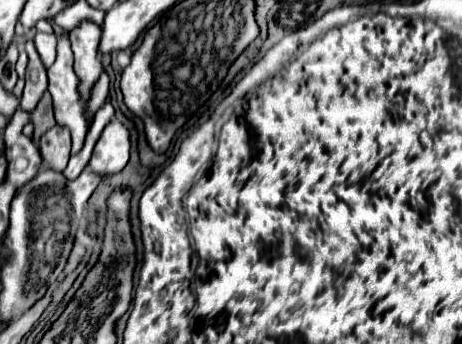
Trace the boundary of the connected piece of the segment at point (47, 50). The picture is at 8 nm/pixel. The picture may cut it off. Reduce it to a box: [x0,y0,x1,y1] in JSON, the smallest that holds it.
[35,33,57,67]

